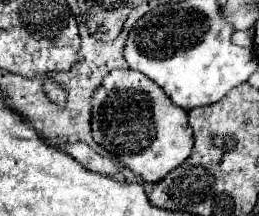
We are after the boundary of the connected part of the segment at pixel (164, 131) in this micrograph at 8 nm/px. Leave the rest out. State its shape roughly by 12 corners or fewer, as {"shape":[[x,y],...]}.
{"shape":[[132,69],[94,91],[92,137],[146,183],[194,145],[184,109]]}

